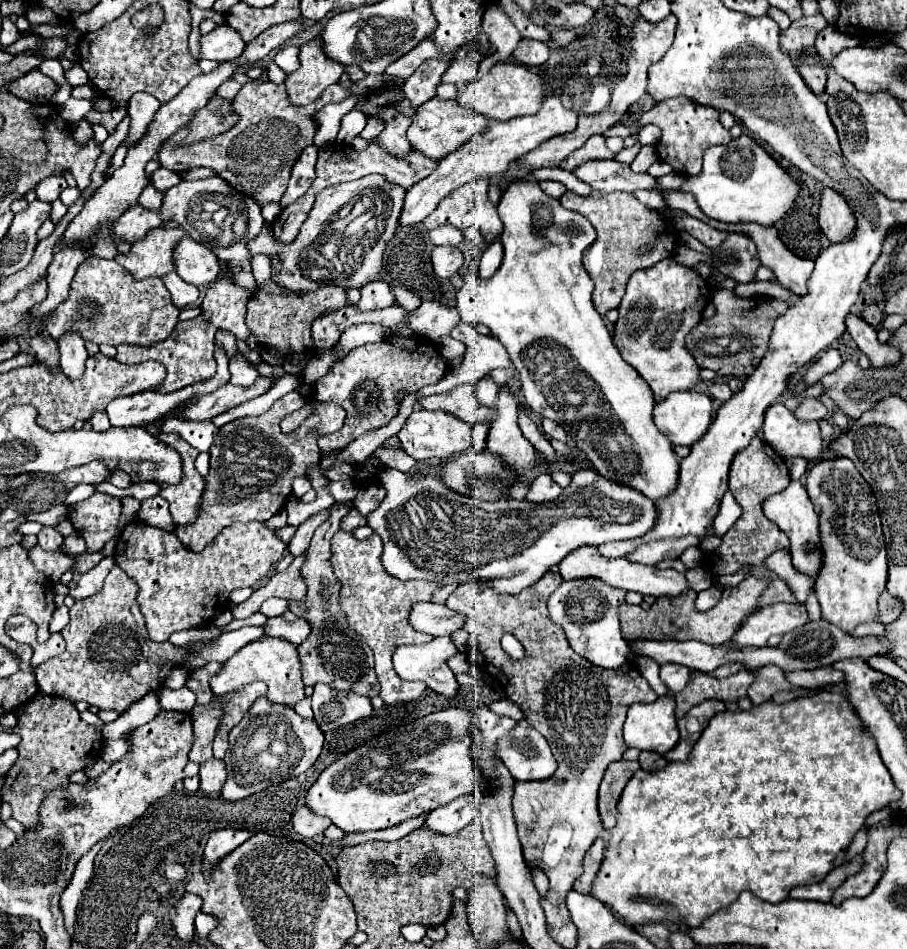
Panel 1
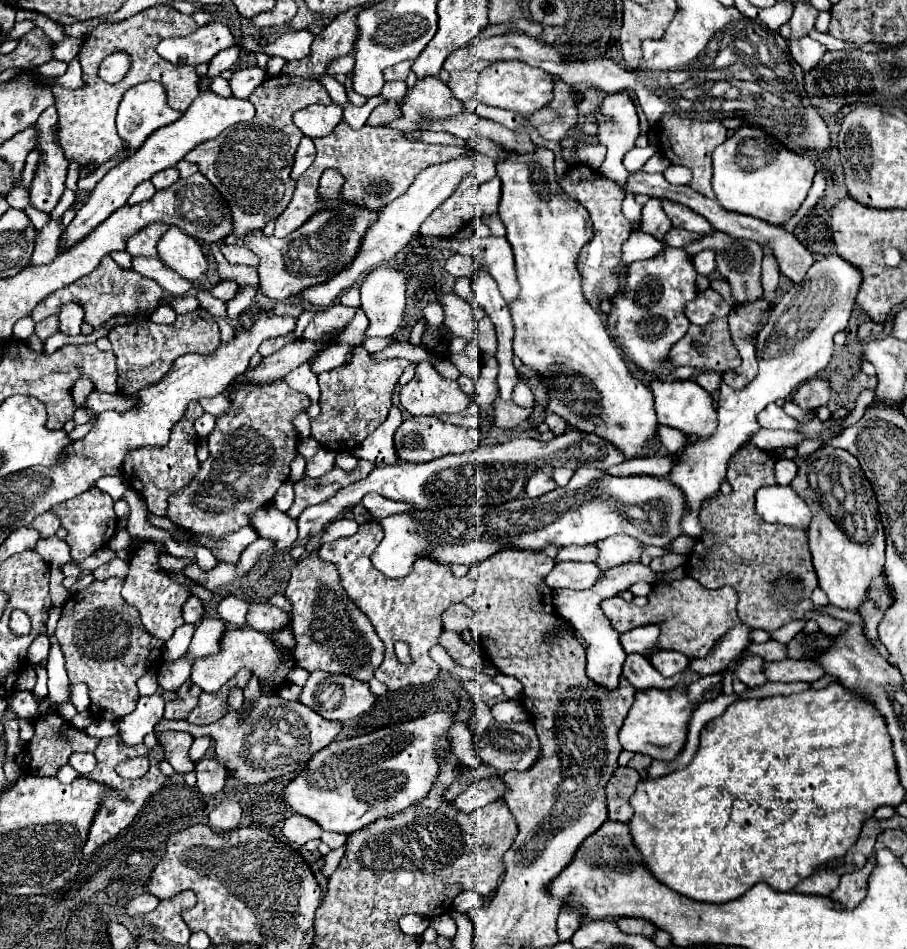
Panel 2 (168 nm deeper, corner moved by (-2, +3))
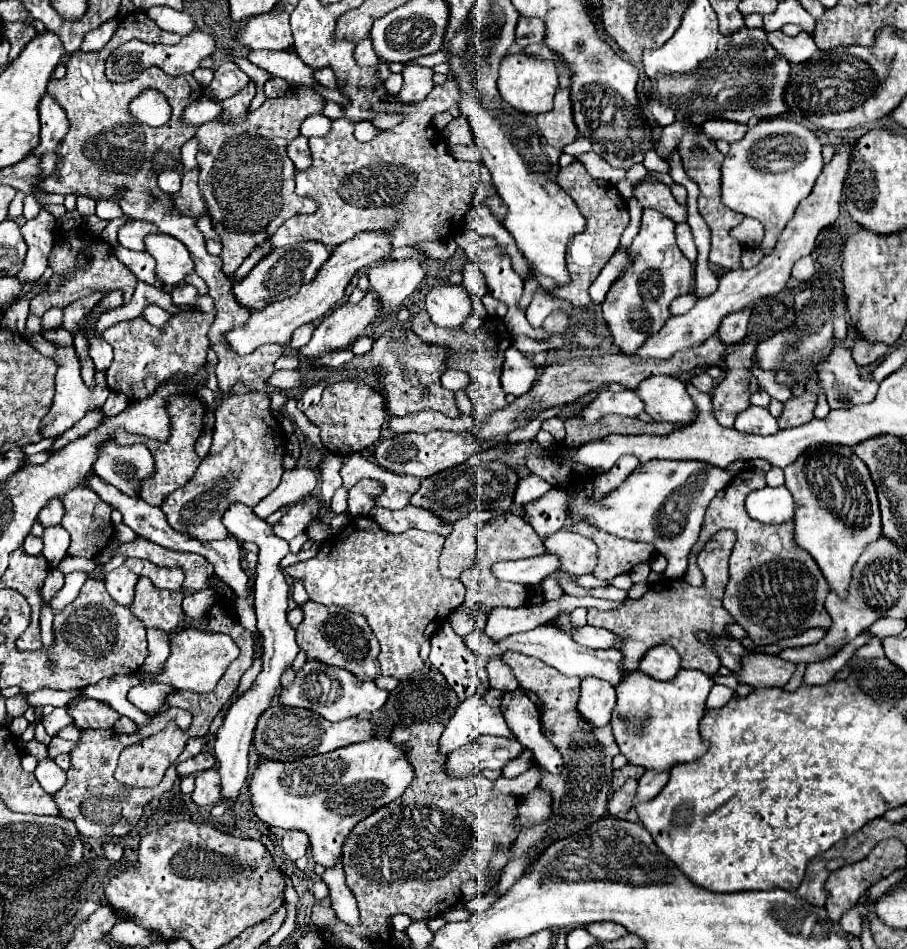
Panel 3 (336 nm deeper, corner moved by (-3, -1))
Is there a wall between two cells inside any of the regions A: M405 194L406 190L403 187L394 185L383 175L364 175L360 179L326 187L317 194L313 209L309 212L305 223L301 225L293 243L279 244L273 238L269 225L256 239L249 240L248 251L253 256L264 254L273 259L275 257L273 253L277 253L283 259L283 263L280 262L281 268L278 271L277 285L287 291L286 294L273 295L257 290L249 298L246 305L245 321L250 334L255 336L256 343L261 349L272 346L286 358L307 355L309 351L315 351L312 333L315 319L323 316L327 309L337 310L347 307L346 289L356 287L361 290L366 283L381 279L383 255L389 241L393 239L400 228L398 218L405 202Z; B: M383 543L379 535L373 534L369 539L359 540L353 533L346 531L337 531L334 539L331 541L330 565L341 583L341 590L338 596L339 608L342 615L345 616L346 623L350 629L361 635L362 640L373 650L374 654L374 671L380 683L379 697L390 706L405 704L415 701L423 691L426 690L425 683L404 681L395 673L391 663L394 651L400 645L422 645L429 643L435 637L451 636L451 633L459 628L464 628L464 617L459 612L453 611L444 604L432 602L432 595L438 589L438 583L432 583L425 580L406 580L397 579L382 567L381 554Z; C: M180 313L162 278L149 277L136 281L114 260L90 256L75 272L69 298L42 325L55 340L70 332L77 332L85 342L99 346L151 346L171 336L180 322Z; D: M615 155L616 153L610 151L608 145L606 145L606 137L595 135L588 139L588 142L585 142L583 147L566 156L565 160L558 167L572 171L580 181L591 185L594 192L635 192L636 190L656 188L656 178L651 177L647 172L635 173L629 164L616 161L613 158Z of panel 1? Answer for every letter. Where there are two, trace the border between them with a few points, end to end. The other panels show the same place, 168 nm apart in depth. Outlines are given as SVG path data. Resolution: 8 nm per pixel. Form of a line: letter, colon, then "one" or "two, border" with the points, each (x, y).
A: two, border (345, 289), (335, 284), (329, 284), (314, 290), (287, 292)
B: two, border (431, 601), (415, 602), (410, 607), (407, 619), (417, 630), (427, 632), (434, 637)
C: one
D: two, border (613, 159), (594, 158), (586, 160), (581, 162), (572, 171)

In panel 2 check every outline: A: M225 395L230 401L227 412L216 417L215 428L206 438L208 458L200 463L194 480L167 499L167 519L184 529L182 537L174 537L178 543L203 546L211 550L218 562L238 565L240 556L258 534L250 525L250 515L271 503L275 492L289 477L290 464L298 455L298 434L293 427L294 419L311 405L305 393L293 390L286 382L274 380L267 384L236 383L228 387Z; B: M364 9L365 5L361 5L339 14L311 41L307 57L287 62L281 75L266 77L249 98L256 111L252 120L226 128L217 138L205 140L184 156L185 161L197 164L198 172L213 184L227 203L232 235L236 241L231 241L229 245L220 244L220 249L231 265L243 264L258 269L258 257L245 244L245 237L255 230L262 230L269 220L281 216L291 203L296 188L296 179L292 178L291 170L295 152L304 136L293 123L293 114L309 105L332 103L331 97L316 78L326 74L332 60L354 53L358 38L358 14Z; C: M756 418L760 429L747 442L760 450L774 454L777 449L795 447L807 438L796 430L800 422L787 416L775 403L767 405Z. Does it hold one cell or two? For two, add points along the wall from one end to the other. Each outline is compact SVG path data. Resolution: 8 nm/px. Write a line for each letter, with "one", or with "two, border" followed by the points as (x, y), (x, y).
A: two, border (249, 525), (243, 525), (218, 538), (199, 534), (191, 529), (184, 529)
B: two, border (281, 73), (298, 76), (315, 79)
C: two, border (760, 428), (769, 427), (772, 429), (795, 430)

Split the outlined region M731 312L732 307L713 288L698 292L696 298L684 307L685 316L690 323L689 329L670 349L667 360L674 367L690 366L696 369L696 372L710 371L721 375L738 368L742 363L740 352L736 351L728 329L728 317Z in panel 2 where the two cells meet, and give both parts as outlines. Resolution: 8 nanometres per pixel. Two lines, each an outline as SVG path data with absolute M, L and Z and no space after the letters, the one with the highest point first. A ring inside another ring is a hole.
M710 287L704 292L698 292L696 298L684 307L689 323L697 326L706 326L714 320L728 318L731 312L732 307L725 302L723 296Z
M728 318L714 320L706 326L690 324L685 336L678 340L668 352L667 360L674 367L690 366L696 369L696 372L710 371L721 375L724 372L735 370L742 363L740 352L736 351L734 341L731 340Z

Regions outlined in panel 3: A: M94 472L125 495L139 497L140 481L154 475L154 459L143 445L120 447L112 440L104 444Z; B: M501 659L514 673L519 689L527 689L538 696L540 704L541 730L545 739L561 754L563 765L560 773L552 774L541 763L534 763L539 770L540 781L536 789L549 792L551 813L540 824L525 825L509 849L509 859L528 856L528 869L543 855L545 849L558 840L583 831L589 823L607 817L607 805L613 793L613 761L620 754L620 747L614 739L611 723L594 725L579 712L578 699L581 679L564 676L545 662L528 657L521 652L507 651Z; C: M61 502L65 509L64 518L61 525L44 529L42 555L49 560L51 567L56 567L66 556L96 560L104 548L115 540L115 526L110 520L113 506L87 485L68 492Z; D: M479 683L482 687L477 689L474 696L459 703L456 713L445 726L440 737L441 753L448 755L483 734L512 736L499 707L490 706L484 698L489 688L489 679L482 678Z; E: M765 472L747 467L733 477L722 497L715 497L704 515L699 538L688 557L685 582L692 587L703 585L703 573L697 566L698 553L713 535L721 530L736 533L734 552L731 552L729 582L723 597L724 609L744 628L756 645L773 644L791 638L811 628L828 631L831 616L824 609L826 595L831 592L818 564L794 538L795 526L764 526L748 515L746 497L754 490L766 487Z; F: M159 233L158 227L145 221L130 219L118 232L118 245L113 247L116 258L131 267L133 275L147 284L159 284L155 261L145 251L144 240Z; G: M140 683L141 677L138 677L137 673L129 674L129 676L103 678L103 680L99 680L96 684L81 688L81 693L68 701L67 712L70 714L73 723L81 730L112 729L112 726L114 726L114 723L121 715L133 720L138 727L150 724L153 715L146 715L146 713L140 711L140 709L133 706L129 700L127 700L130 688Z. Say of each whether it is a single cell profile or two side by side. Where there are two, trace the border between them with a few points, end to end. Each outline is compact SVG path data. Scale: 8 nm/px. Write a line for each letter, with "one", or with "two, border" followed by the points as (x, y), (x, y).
A: one
B: one
C: two, border (60, 525), (69, 533), (70, 540), (66, 550), (67, 555)
D: one
E: one
F: two, border (118, 243), (129, 249), (144, 251)
G: two, border (68, 707), (87, 698), (97, 698), (106, 702), (120, 715)

